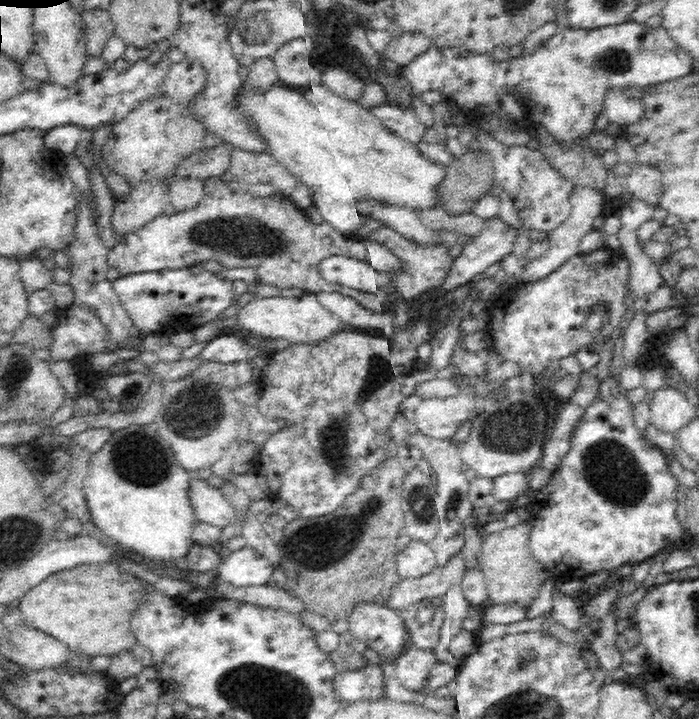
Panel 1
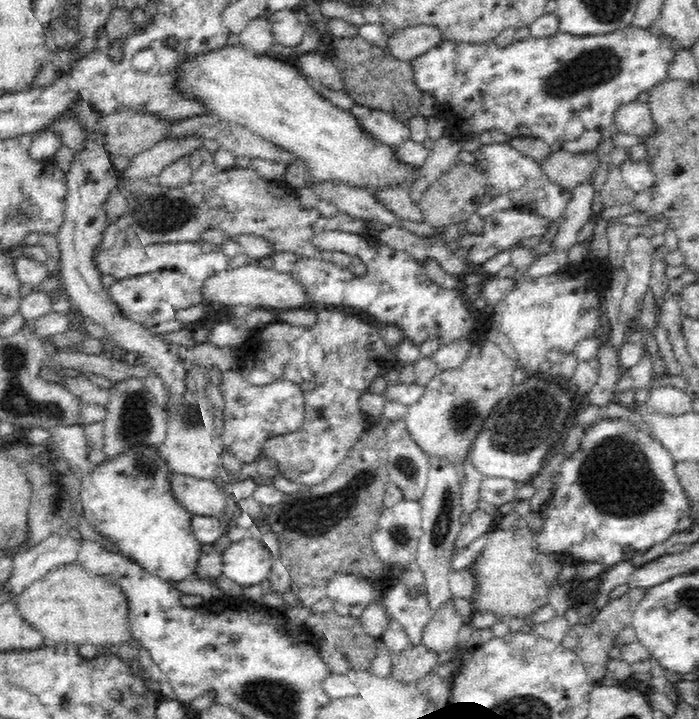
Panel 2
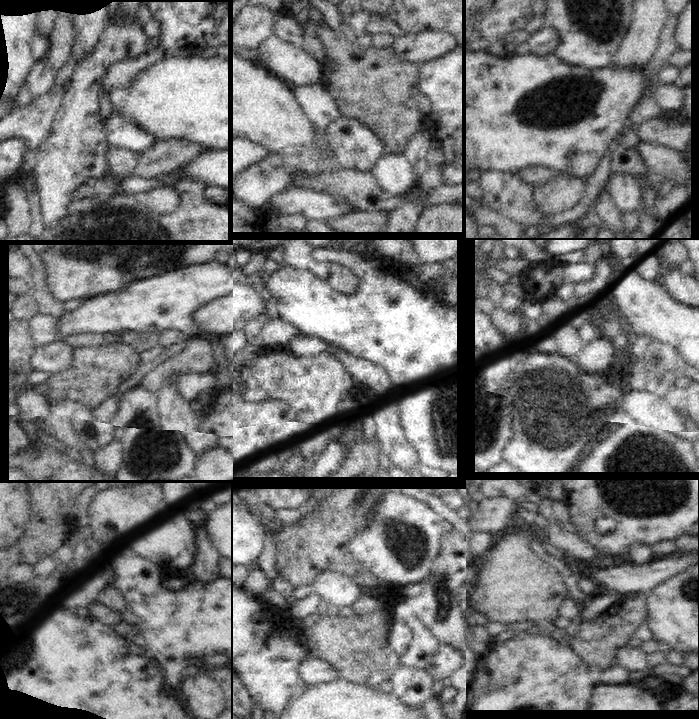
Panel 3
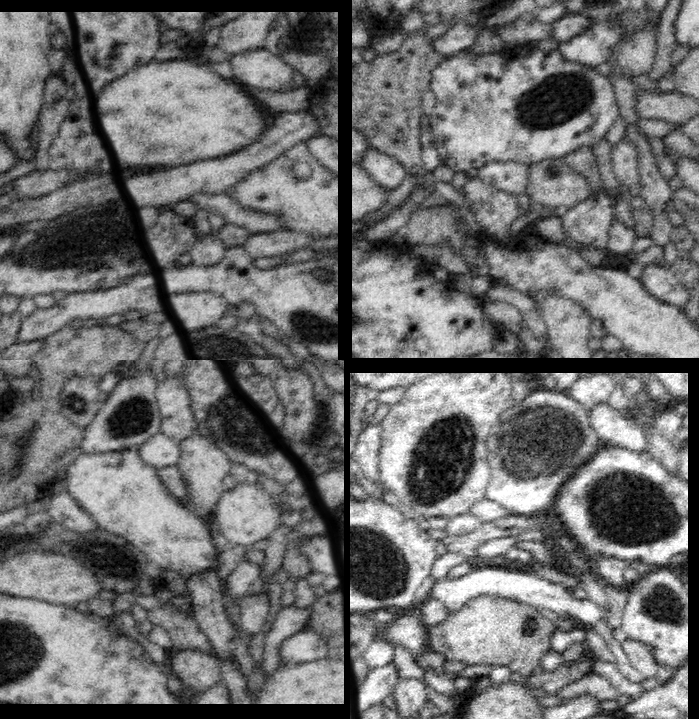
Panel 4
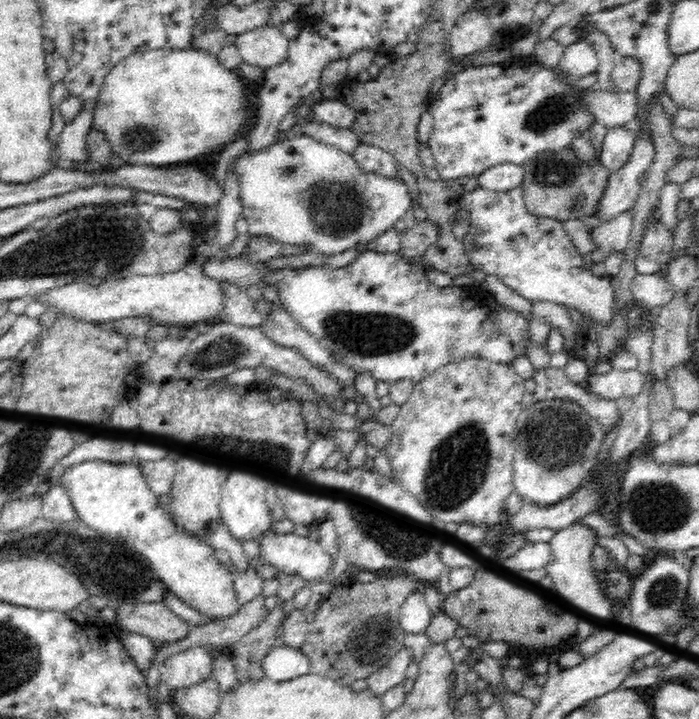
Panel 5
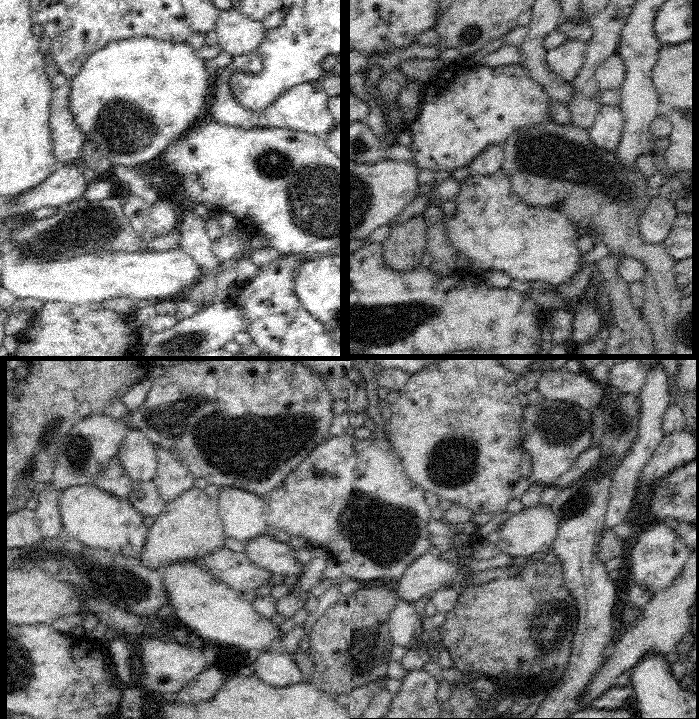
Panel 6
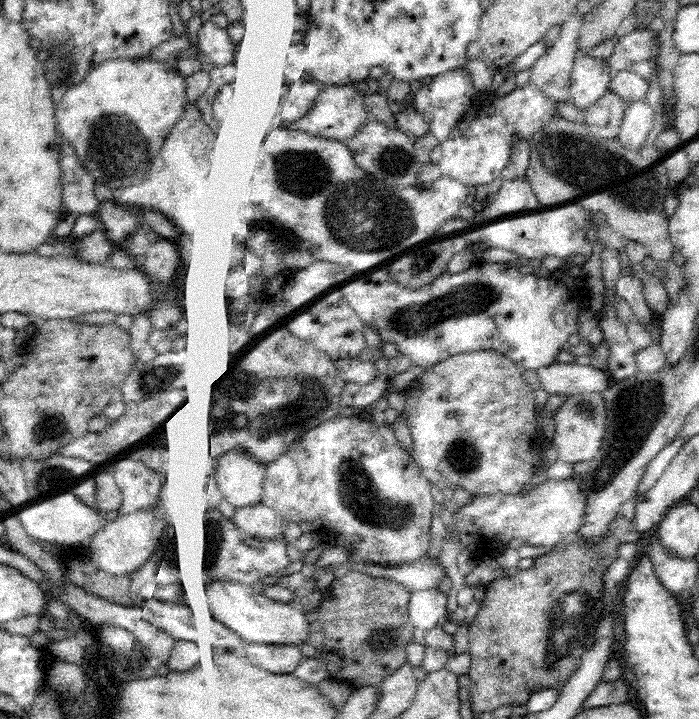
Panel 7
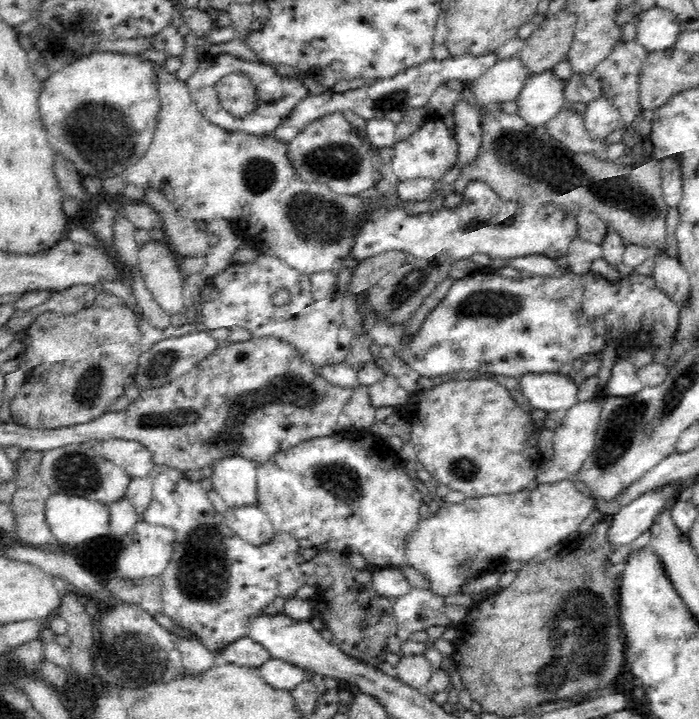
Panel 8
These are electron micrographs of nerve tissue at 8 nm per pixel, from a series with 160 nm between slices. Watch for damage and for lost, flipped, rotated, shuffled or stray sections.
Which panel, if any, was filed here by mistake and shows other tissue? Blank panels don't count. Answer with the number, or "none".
none

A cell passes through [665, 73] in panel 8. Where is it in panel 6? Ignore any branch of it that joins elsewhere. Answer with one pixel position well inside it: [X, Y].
[685, 75]

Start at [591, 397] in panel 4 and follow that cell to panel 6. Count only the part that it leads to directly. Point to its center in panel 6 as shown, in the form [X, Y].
[630, 375]

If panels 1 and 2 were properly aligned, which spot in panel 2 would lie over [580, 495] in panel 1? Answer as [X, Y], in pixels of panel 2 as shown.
[577, 496]

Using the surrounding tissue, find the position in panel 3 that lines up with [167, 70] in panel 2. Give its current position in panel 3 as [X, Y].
[160, 88]

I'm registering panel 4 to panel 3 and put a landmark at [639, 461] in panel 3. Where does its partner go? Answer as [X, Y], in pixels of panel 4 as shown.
[608, 490]

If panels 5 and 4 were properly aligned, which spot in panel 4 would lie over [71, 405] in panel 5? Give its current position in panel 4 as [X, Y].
[84, 365]

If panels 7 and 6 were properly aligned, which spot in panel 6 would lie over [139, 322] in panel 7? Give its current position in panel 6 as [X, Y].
[141, 299]

